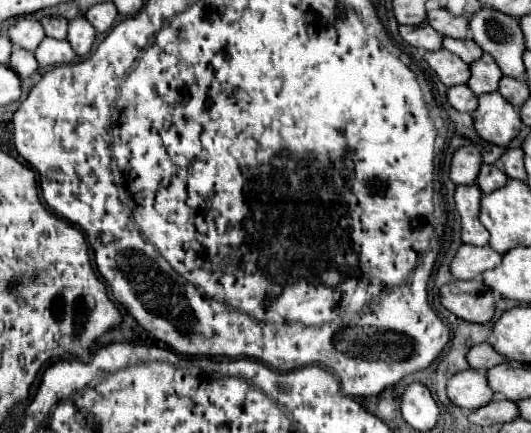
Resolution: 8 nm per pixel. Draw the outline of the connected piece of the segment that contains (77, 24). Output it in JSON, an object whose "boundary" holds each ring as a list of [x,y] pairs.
{"boundary":[[[75,17],[69,21],[67,41],[73,51],[83,57],[91,51],[91,45],[95,41],[95,29],[89,25],[89,21],[85,21],[85,17]]]}

